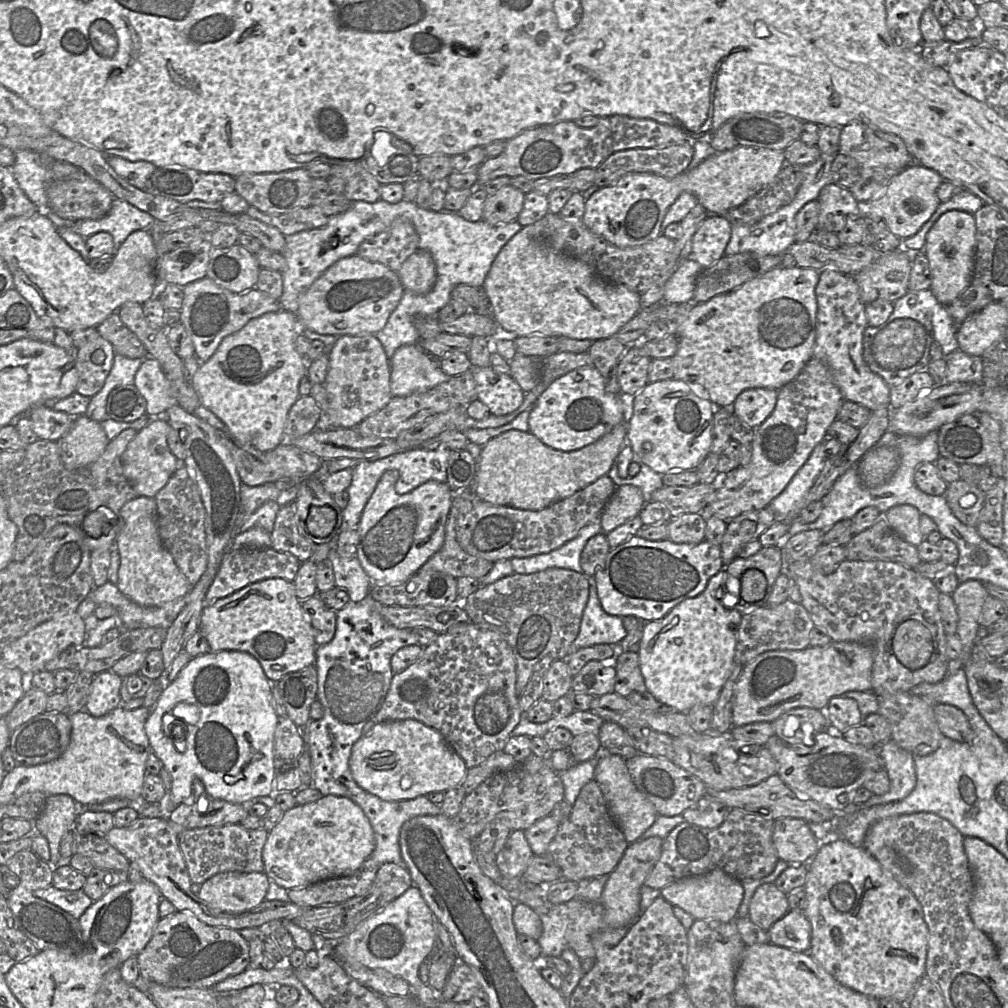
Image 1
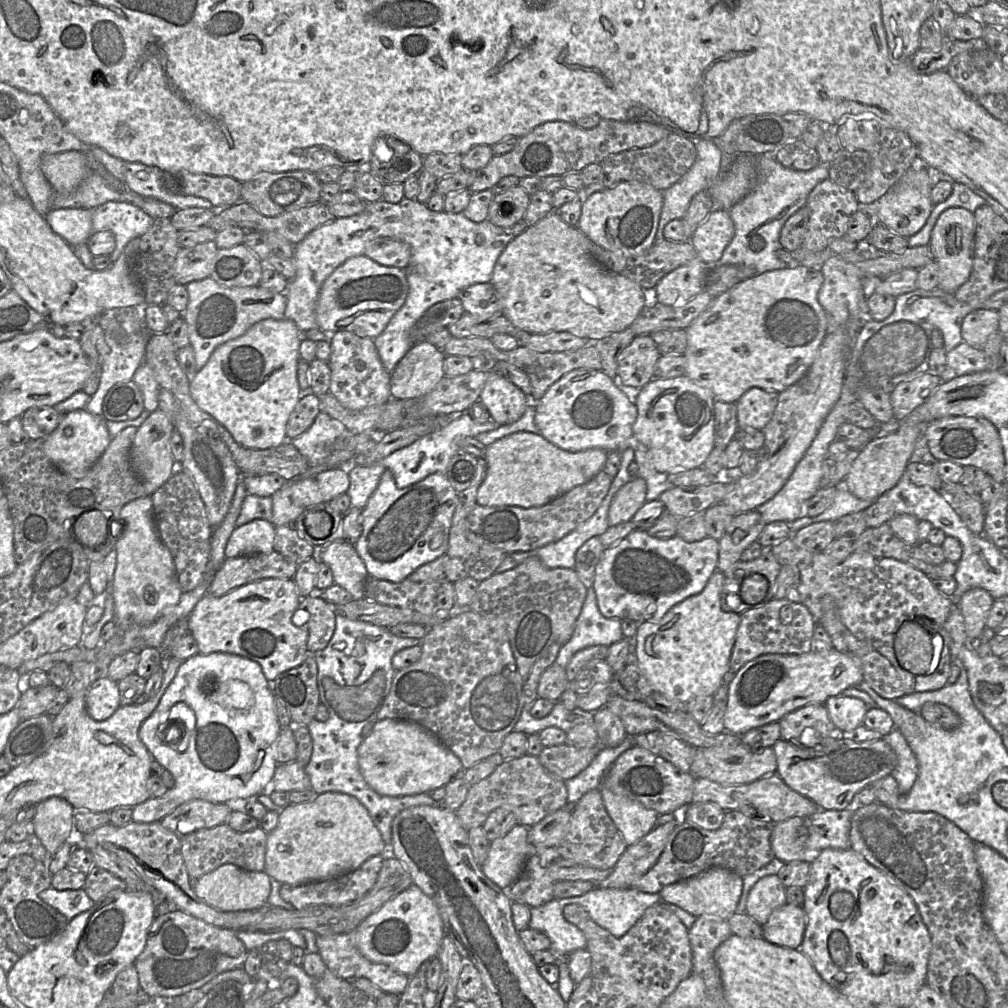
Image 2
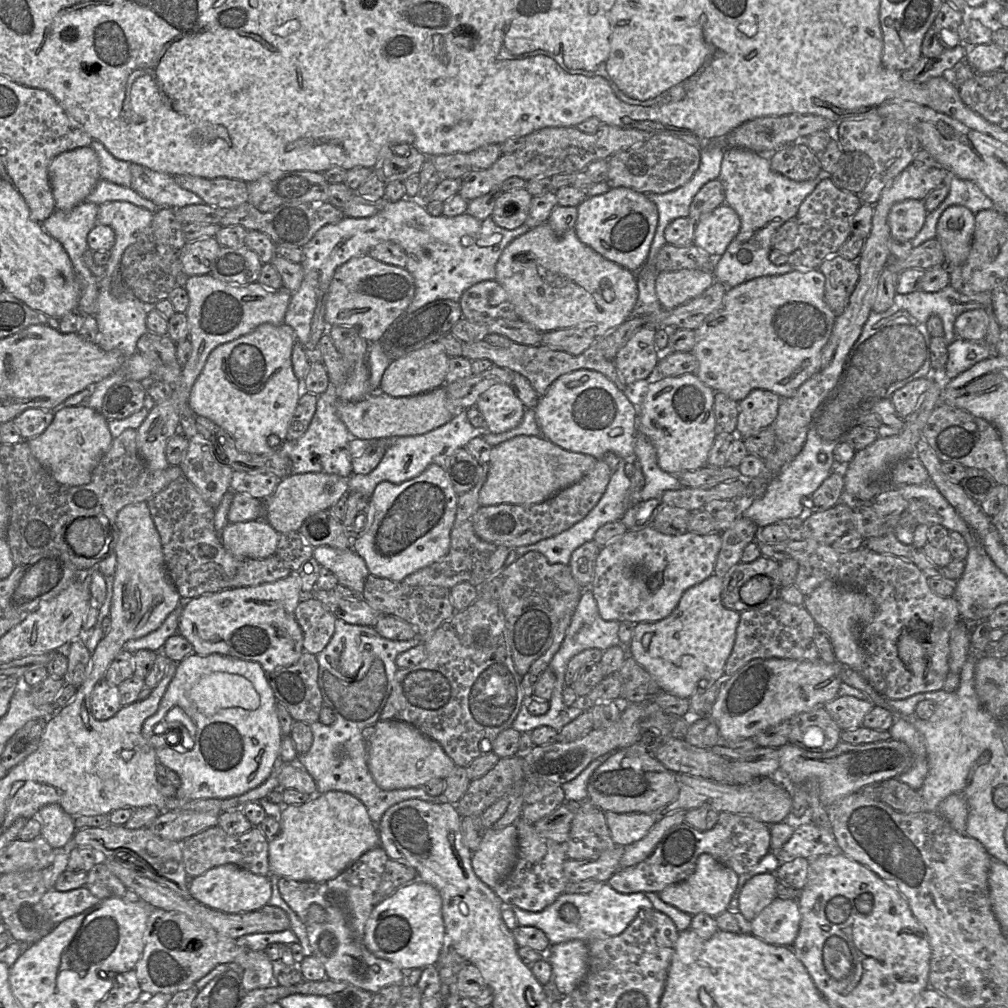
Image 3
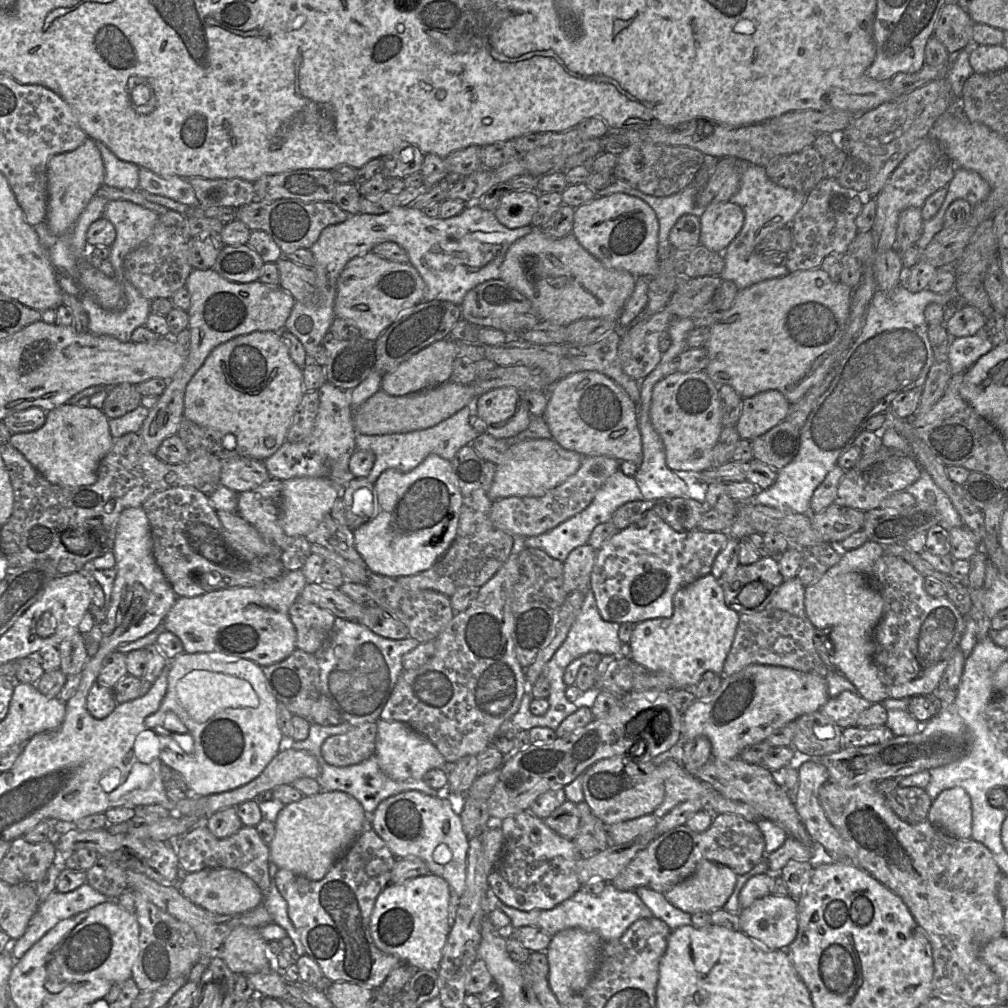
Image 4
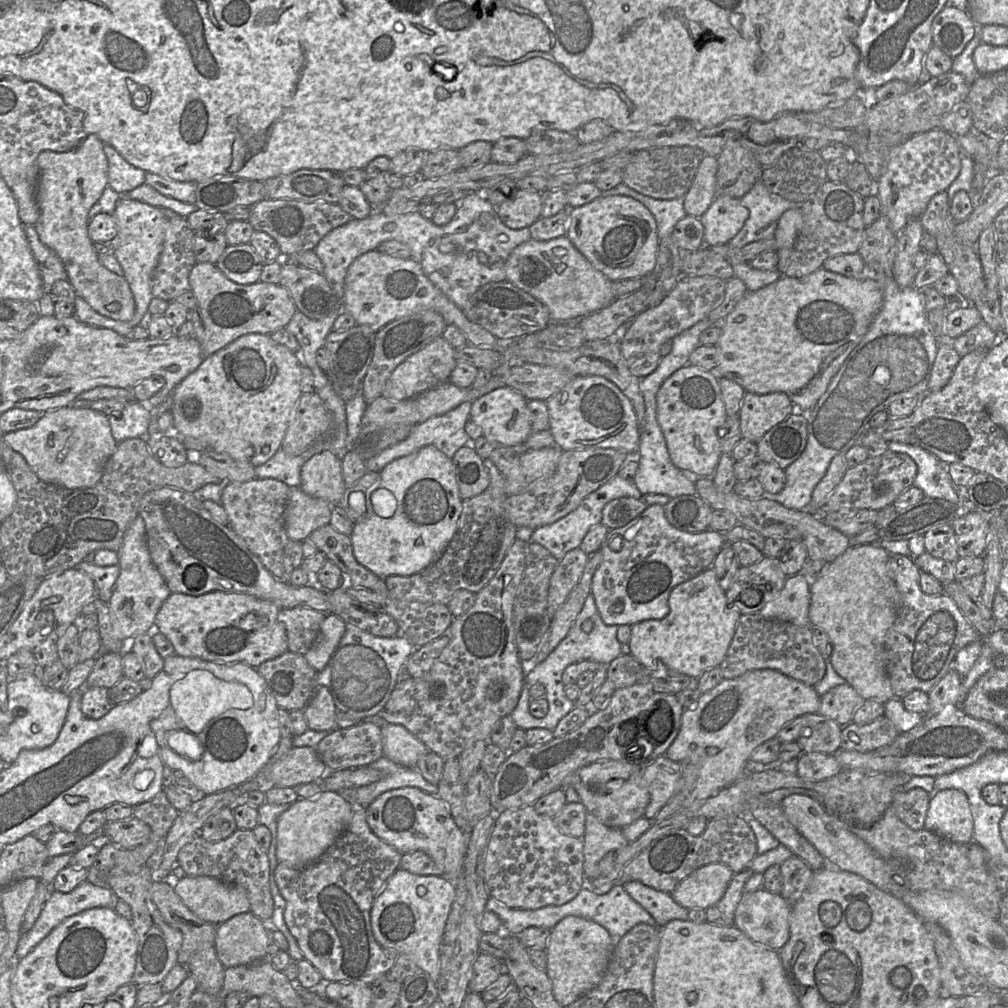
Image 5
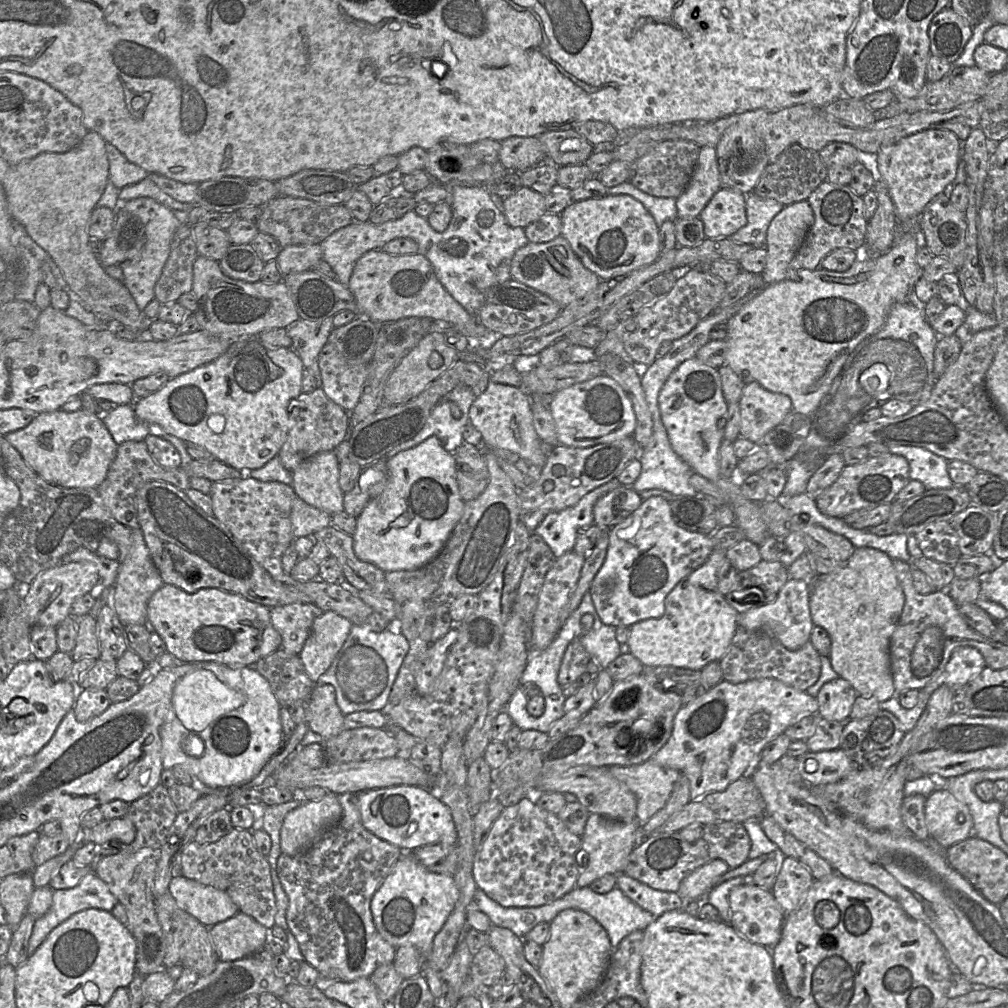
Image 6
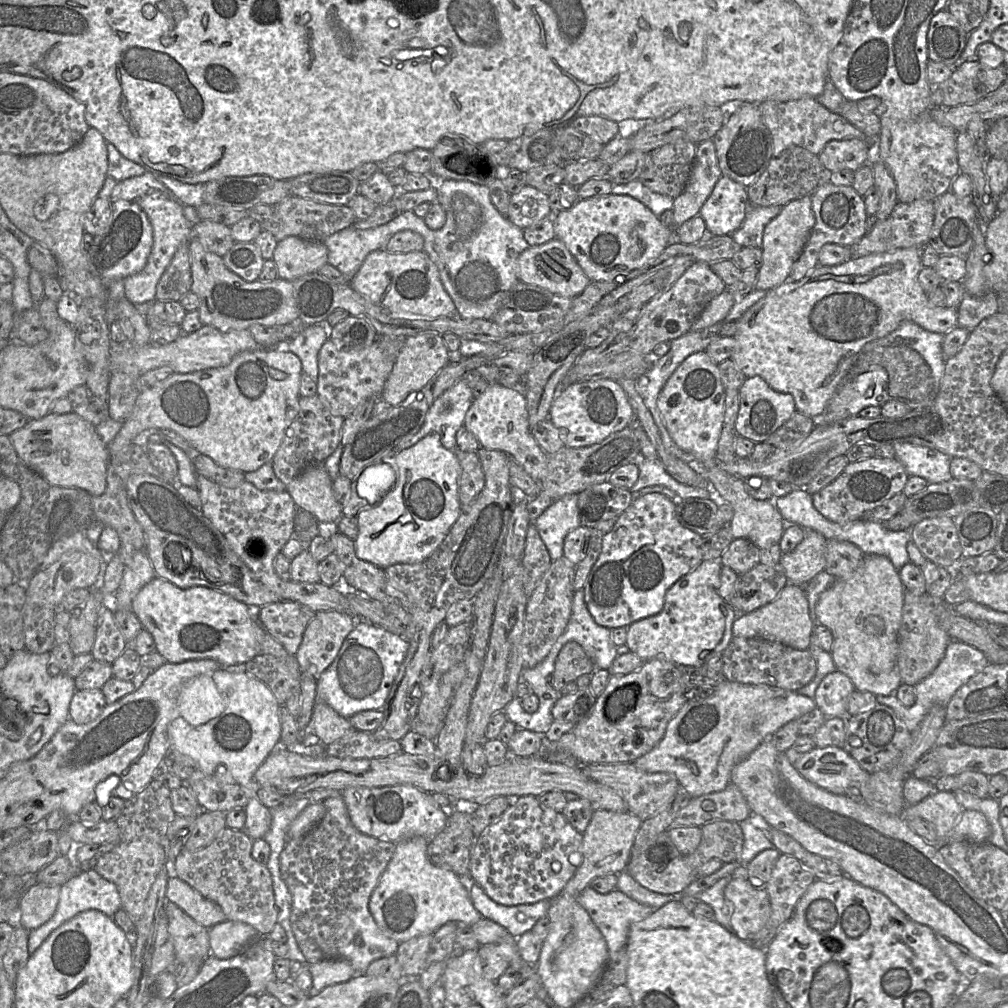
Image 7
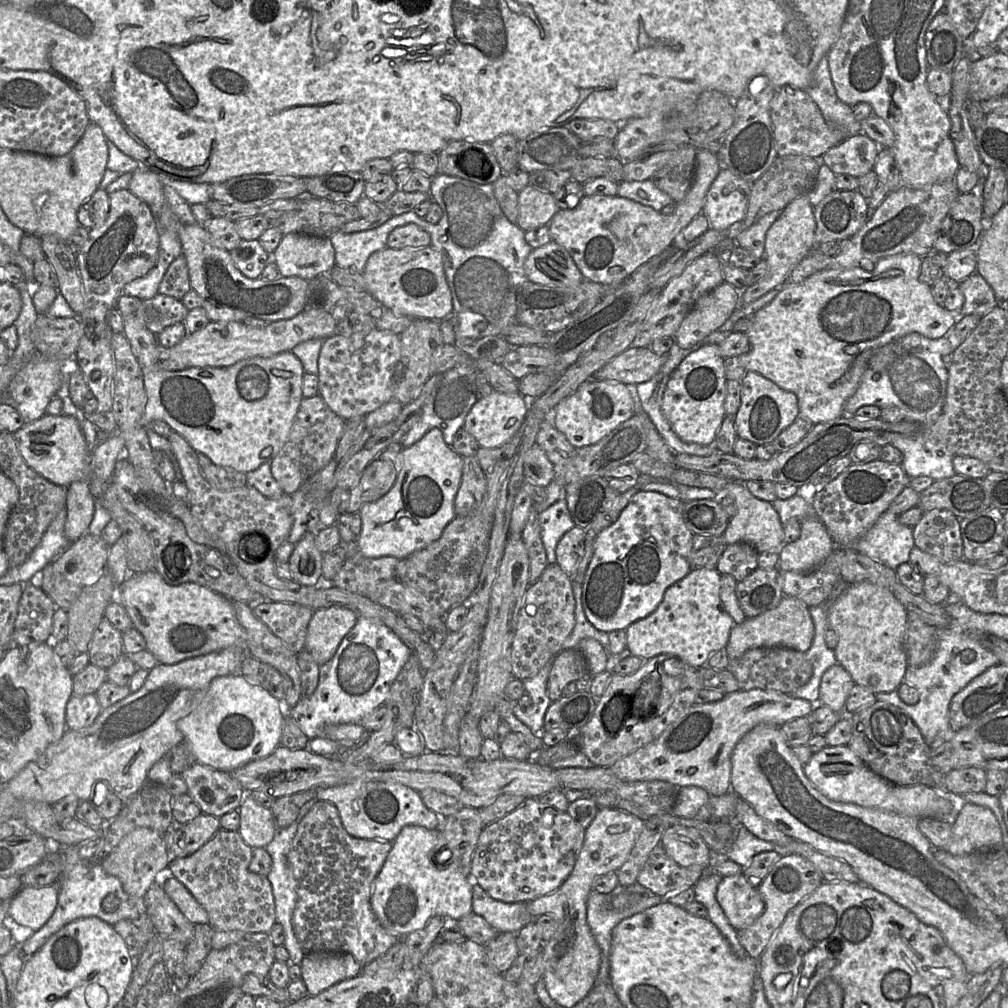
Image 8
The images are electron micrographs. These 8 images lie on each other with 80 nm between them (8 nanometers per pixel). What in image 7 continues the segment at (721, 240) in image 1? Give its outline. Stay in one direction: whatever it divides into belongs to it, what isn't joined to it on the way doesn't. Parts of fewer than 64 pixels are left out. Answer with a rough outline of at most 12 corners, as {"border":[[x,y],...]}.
{"border":[[722,175],[699,215],[711,236],[743,224],[747,188]]}

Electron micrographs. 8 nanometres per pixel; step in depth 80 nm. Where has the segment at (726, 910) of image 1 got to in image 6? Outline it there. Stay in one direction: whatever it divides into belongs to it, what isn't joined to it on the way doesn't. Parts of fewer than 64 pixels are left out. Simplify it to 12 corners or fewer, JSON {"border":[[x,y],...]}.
{"border":[[714,859],[682,880],[676,893],[704,900],[730,867]]}

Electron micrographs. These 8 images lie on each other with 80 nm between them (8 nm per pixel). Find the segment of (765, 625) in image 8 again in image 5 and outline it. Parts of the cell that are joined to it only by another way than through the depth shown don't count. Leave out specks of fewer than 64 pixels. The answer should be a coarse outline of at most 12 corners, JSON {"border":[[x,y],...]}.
{"border":[[798,573],[759,614],[808,627],[810,583]]}

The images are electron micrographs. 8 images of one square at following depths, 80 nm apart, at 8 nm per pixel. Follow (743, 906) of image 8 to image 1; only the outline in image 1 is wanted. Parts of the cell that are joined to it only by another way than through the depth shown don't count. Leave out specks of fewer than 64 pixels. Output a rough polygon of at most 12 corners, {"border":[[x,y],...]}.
{"border":[[790,909],[768,930],[770,943],[798,952],[811,946],[811,923]]}

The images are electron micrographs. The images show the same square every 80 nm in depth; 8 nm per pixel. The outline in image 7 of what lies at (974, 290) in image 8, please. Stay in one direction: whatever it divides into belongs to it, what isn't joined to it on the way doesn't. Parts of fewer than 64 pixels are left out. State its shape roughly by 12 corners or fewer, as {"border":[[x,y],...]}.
{"border":[[965,294],[957,326],[971,332],[997,311],[997,294]]}

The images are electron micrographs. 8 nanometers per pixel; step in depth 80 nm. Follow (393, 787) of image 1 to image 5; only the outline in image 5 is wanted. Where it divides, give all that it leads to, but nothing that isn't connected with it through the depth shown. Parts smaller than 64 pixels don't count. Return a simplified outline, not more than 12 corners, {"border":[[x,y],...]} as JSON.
{"border":[[402,725],[380,728],[383,756],[415,768],[430,751]]}

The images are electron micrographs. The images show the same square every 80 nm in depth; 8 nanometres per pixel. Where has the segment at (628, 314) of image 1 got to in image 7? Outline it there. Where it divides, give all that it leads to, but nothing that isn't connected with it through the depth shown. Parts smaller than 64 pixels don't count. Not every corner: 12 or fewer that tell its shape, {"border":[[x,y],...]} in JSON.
{"border":[[557,238],[519,255],[521,282],[571,299],[591,282]]}

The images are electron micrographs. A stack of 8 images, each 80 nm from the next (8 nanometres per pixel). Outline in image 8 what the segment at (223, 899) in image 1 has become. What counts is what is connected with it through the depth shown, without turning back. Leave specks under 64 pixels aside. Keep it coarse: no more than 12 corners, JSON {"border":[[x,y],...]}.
{"border":[[174,876],[162,887],[194,925],[208,924],[205,908]]}

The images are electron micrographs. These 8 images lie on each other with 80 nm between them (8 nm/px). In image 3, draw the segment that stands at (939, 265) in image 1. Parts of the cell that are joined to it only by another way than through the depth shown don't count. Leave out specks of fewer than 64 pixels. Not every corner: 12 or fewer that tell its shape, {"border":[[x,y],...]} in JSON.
{"border":[[961,205],[939,217],[936,238],[945,267],[969,255],[975,214]]}

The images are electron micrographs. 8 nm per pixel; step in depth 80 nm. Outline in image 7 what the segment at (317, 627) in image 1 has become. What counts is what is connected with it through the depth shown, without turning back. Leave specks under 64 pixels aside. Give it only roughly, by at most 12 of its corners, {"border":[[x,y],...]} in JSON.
{"border":[[299,602],[259,609],[259,621],[295,655],[315,614]]}

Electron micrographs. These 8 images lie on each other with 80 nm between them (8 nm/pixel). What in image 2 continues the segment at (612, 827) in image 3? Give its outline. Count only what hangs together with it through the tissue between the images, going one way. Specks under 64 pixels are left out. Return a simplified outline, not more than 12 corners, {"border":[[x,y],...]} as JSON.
{"border":[[599,787],[627,846],[656,827],[658,813]]}

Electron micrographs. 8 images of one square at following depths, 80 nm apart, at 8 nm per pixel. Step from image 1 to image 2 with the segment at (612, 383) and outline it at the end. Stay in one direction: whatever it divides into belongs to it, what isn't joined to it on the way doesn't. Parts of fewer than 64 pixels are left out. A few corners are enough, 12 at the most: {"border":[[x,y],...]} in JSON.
{"border":[[628,327],[592,341],[601,371],[617,378],[618,357],[634,337]]}

